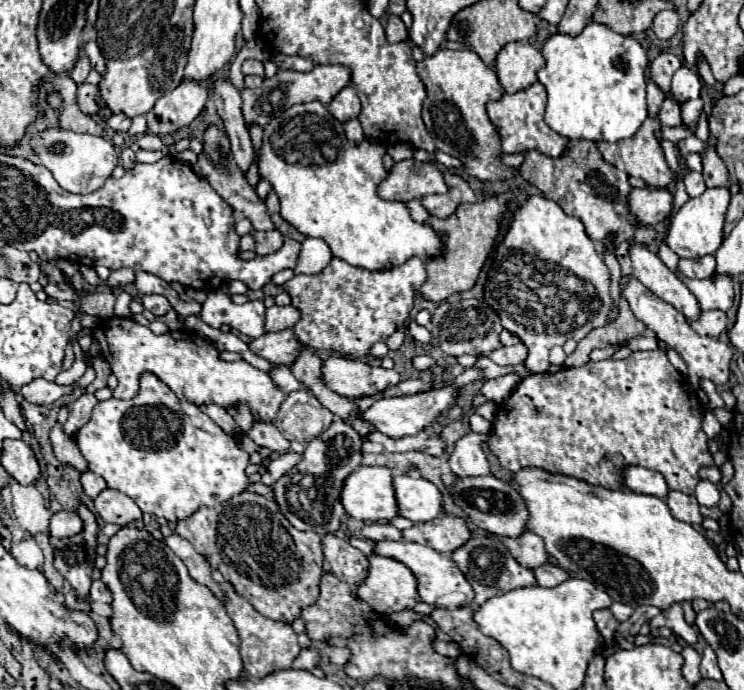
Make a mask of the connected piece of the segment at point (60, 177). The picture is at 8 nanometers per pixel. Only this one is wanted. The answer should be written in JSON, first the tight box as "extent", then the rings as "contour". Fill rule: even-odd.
{"extent":[32,129,118,193],"contour":[[[62,129],[44,131],[42,135],[32,139],[32,147],[34,147],[34,153],[40,159],[40,163],[52,171],[52,175],[56,177],[60,187],[64,187],[66,191],[72,191],[72,193],[96,191],[112,175],[112,171],[118,163],[114,145],[110,141],[106,141],[104,137],[80,135],[80,133],[62,131]],[[58,145],[62,145],[60,151],[56,151]]]}

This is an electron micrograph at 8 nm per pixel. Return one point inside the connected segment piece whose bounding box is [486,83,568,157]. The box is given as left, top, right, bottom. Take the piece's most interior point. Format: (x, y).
(518, 117)

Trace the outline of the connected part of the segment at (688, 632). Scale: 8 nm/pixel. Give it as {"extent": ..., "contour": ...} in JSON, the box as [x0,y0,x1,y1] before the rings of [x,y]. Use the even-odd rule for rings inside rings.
{"extent":[650,603,696,645],"contour":[[[674,603],[672,607],[660,611],[660,615],[656,615],[652,621],[650,621],[650,627],[652,629],[658,629],[658,627],[670,627],[676,635],[680,635],[686,643],[694,645],[696,643],[696,631],[684,621],[684,613],[682,613],[682,607],[678,603]]]}

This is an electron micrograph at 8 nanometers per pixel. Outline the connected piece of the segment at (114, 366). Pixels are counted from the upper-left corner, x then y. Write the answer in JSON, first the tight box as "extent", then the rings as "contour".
{"extent":[94,317,286,419],"contour":[[[112,317],[106,321],[106,331],[104,321],[94,329],[94,337],[102,345],[102,357],[110,363],[112,373],[118,377],[118,387],[114,389],[116,399],[132,399],[136,395],[138,379],[144,371],[158,375],[180,399],[186,397],[198,407],[206,403],[216,403],[222,407],[248,403],[256,419],[274,419],[280,403],[286,399],[286,395],[276,389],[268,373],[258,371],[242,359],[234,363],[222,361],[218,349],[196,333],[192,333],[192,337],[180,337],[176,333],[154,335],[148,327],[136,323],[134,319]]]}

